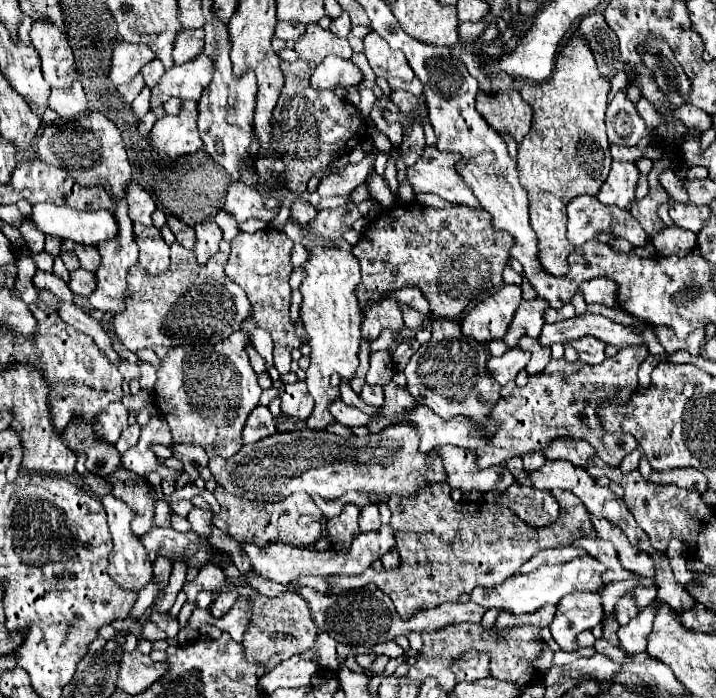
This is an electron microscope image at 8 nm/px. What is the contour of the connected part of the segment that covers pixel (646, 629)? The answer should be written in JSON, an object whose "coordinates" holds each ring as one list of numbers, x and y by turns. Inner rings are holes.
{"coordinates":[[655,599,655,603,647,605,633,621,629,621,627,625,623,625,619,629,621,649,625,649,627,653,643,653,647,649,647,637,651,633,653,617,655,617,659,605,663,605,663,601]]}

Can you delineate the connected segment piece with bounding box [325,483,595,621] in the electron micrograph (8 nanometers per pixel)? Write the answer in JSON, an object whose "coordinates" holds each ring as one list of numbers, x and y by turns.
{"coordinates":[[433,483,425,485,417,493,409,497,397,497,387,499,387,505,391,509,392,517,390,525,395,529,395,541,397,549,401,553,401,563,397,569,391,571,375,571,367,569,361,575,329,575,325,577,329,585,329,593,337,595,345,589,361,589,369,583,375,583,381,591,385,591,397,613,403,621,409,621,417,609,423,605,437,607,441,603,455,603,463,593,471,593,475,587,493,587,511,577,513,573,519,573,519,567,529,561,537,551,547,547,561,547,561,545,573,545,575,541,583,537,595,537,595,529,591,525,591,515,581,503,581,499,569,491,555,489,555,501,559,503,559,517,553,525,547,527,533,527,525,521,521,521,513,509,503,507,499,503,487,503,487,501,453,501,449,493,449,485,445,483]]}

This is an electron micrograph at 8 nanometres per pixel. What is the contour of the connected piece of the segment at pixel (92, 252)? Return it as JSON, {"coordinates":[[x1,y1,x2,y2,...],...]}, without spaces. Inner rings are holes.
{"coordinates":[[63,239,61,241,61,252,64,251,74,251,77,257,81,259,81,267,83,269,87,269,87,271,93,271,95,267,99,267,99,253,97,253,97,249,91,245,91,247,87,247,87,245,81,245,69,240]]}

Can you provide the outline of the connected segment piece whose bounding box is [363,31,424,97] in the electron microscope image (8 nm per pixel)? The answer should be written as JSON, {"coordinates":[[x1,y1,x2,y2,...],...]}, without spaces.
{"coordinates":[[375,31,365,35,363,45,365,45,365,57,369,59,371,69,375,71,377,77,387,79,393,91,405,89,415,97,423,94,424,85,421,81,417,81,417,77,413,77,413,71,409,69,409,63,401,51,391,49,389,43,385,43,383,37,377,35]]}

